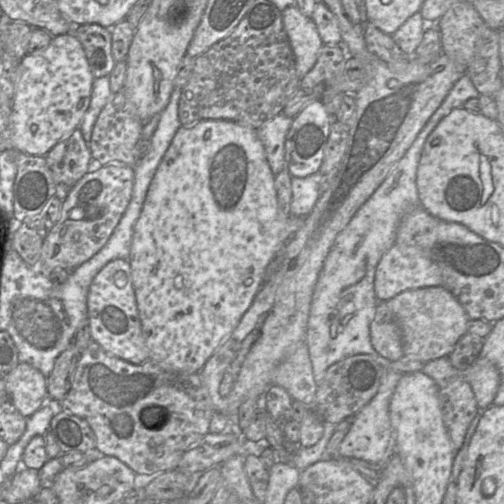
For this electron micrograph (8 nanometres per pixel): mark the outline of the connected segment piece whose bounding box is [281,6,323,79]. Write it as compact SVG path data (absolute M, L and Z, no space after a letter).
M298 6L287 7L281 13L294 54L296 73L302 79L315 65L323 42L312 18L303 15Z

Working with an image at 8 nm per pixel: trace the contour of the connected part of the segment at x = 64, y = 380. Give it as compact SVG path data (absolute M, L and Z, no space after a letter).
M72 343L55 361L54 369L47 379L48 398L54 404L60 403L69 392L81 352Z

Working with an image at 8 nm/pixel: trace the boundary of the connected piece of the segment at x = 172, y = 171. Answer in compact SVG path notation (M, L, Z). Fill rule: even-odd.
M221 119L201 120L191 126L180 126L150 183L140 217L134 227L129 256L133 287L144 342L149 352L149 361L166 370L199 373L222 342L237 327L265 282L268 265L283 250L289 239L302 227L305 218L286 216L281 211L275 187L275 175L271 171L264 146L255 129Z

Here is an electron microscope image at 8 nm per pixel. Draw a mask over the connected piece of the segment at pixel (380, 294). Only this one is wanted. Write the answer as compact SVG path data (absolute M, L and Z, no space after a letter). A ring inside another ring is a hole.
M394 244L381 258L375 273L374 291L379 302L387 302L411 289L442 286L439 267L426 254L411 246Z

